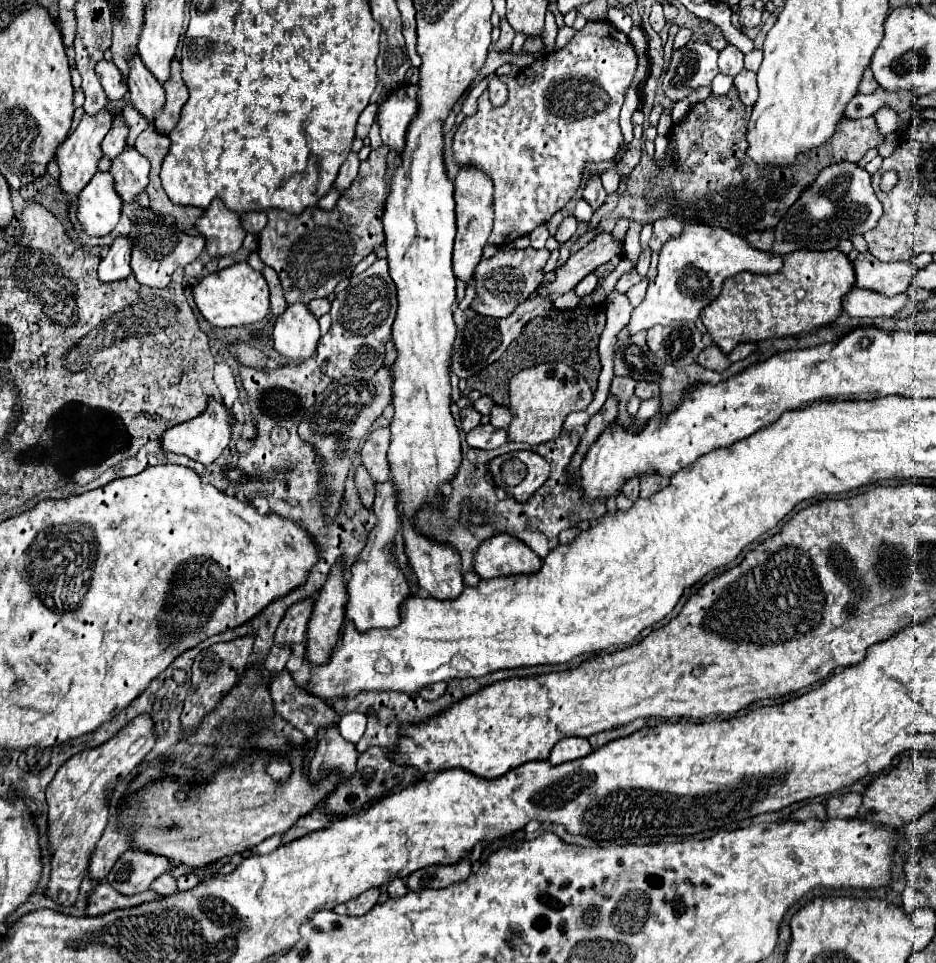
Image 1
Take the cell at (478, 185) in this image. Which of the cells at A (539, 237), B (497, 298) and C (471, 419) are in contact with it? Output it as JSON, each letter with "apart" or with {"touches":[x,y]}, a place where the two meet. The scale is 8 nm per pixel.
{"A":"apart","B":{"touches":[474,270]},"C":"apart"}

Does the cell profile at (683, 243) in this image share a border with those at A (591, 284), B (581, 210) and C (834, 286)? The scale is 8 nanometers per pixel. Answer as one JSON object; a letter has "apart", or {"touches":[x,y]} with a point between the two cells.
{"A":"apart","B":"apart","C":{"touches":[738,273]}}

